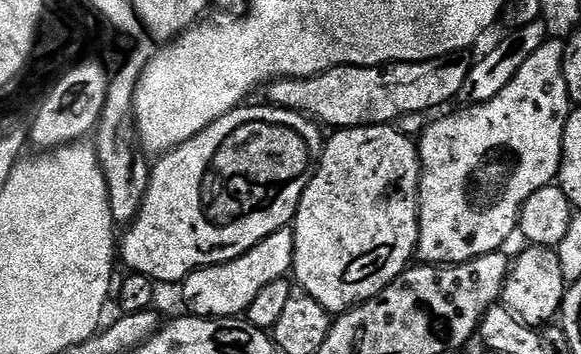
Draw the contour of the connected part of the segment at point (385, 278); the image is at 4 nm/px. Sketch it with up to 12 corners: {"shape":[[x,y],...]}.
{"shape":[[341,129],[295,212],[293,277],[328,313],[419,247],[418,144]]}

